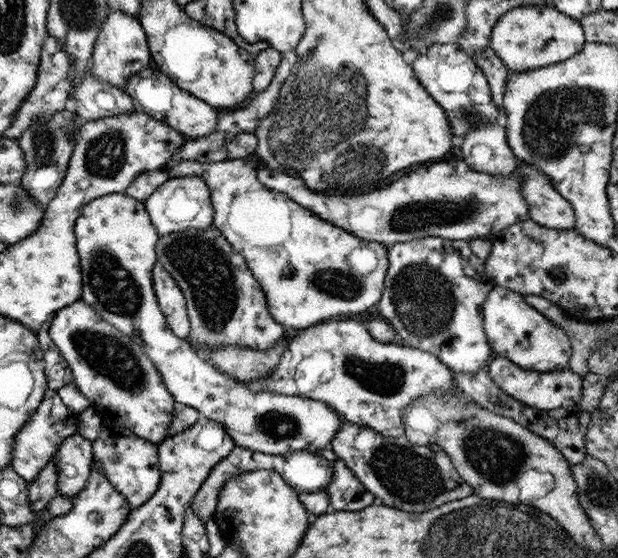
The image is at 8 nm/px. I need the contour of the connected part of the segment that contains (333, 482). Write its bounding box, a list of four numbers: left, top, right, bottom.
[325,459,375,512]

